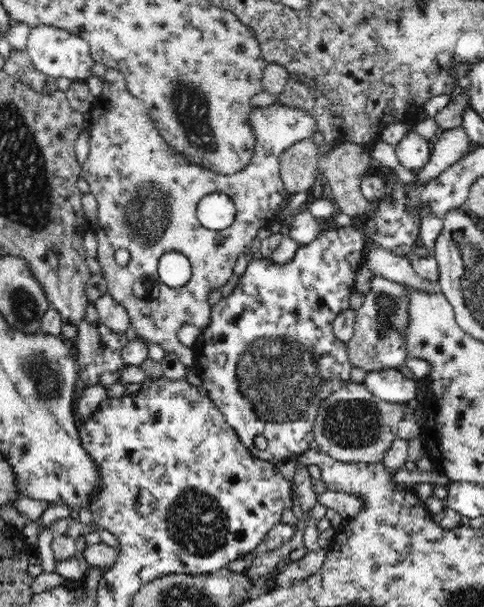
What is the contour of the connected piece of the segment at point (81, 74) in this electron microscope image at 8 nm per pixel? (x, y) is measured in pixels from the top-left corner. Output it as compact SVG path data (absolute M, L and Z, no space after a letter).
M40 24L29 29L26 52L35 70L55 79L66 77L70 80L86 81L92 75L93 57L89 44L75 33L55 25Z

